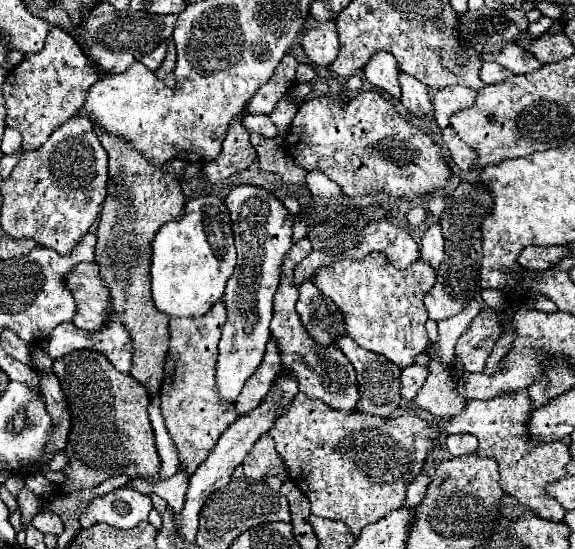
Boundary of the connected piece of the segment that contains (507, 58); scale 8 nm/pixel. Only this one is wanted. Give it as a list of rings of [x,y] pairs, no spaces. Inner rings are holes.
[[[508,43],[504,45],[504,49],[500,51],[500,55],[496,57],[496,61],[510,69],[512,73],[532,73],[536,69],[542,69],[542,63],[536,61],[536,57],[532,57],[532,53],[526,53],[526,49],[518,47],[516,43]]]

